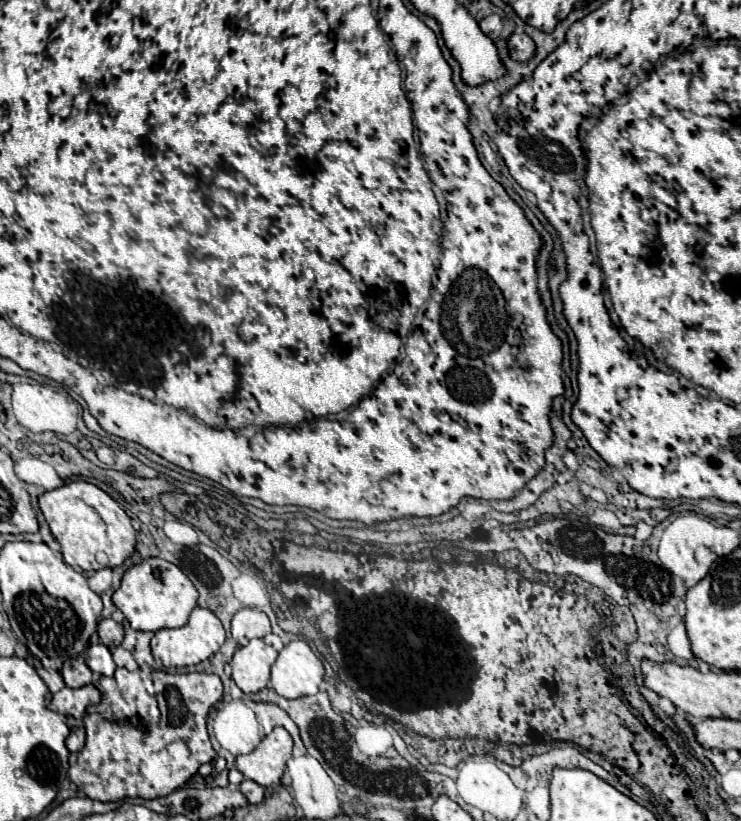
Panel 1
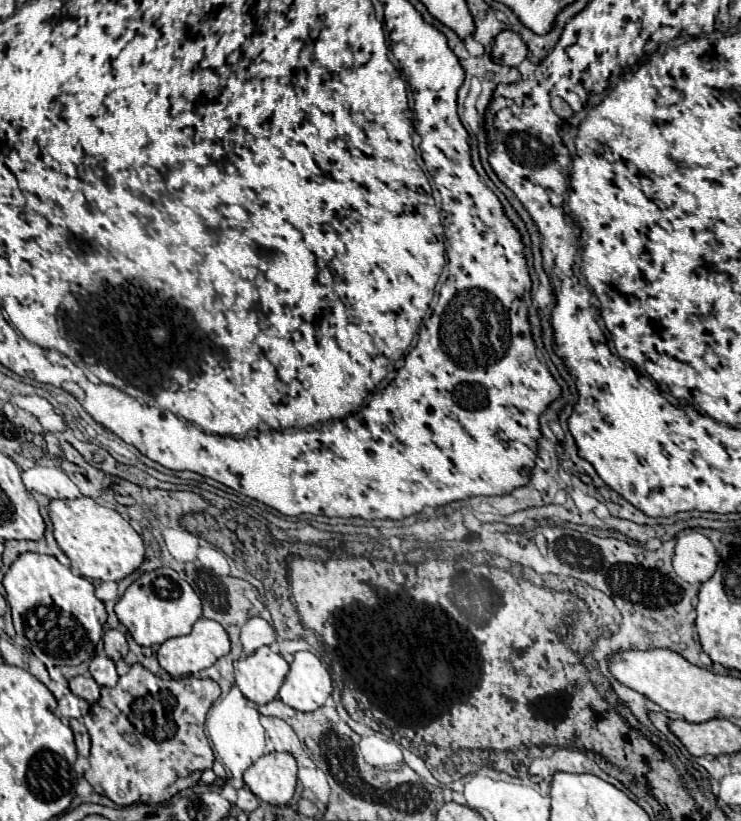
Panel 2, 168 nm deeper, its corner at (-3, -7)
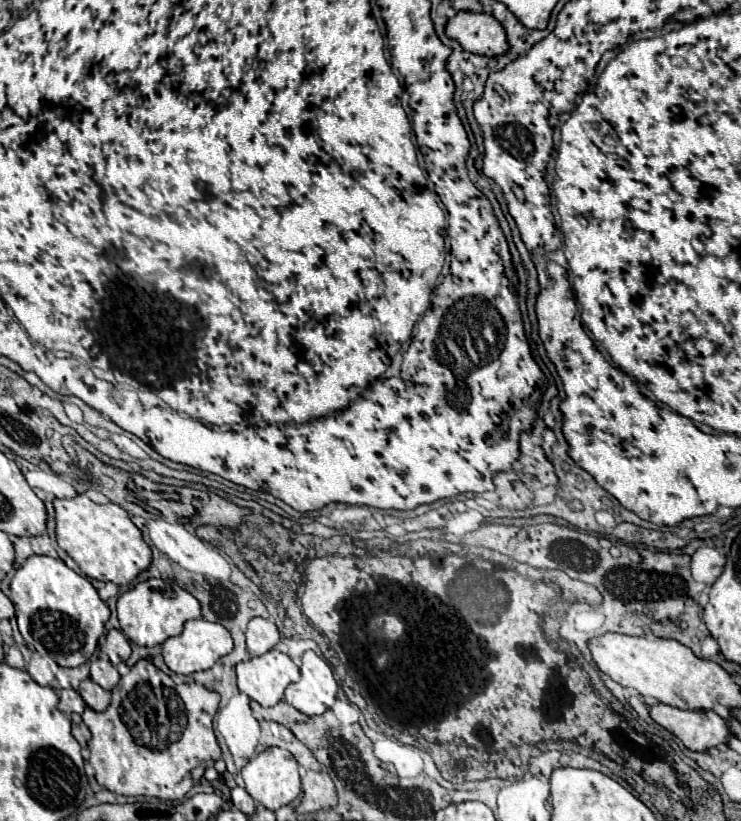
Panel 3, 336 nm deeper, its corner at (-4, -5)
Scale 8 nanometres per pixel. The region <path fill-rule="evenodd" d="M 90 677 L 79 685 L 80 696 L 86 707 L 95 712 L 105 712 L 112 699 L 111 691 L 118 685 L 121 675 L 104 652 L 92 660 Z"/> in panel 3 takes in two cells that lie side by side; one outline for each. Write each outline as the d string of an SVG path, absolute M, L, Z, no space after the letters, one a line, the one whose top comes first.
M100 652L99 657L92 660L90 666L90 679L99 684L104 690L112 691L120 680L121 675L104 652Z
M87 678L79 685L80 696L84 699L86 707L90 707L95 712L105 712L110 705L112 693L109 690L104 690L99 684Z

